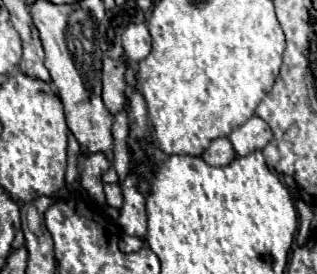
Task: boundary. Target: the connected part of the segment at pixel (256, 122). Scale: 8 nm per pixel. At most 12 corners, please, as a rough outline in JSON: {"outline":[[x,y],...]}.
{"outline":[[248,119],[228,135],[238,155],[264,149],[272,139],[268,123]]}

